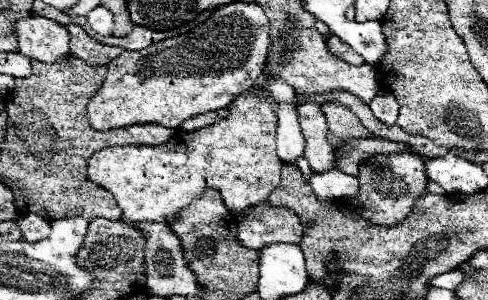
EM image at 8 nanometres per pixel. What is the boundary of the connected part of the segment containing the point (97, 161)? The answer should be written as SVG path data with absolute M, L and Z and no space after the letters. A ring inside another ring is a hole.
M254 89L242 93L242 95L236 99L236 105L230 105L230 117L226 117L226 119L222 119L222 121L218 121L218 123L214 123L214 125L210 125L210 127L204 127L204 129L192 131L192 133L180 133L180 131L178 131L170 141L166 141L164 145L158 145L158 147L146 147L146 145L144 145L144 147L138 147L138 145L136 145L136 147L108 147L108 149L104 149L104 151L94 153L92 159L88 161L88 177L90 177L94 183L98 183L100 187L108 189L108 191L114 195L114 199L118 201L118 207L122 209L122 215L124 215L122 219L124 219L124 221L130 221L130 223L134 223L134 221L170 223L172 217L174 217L174 213L178 213L184 205L190 205L190 201L194 201L206 187L218 189L220 195L222 195L224 205L226 205L232 213L244 211L244 209L248 209L248 207L252 207L252 205L256 205L256 203L268 199L268 195L270 195L270 193L276 189L276 185L280 183L280 169L282 169L282 161L280 161L280 157L276 155L276 111L274 111L272 103L270 103L266 97L254 93Z

